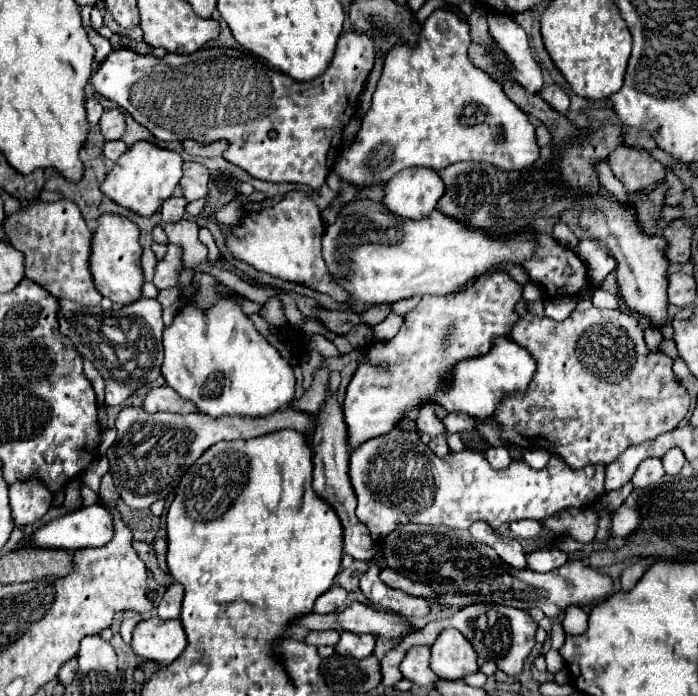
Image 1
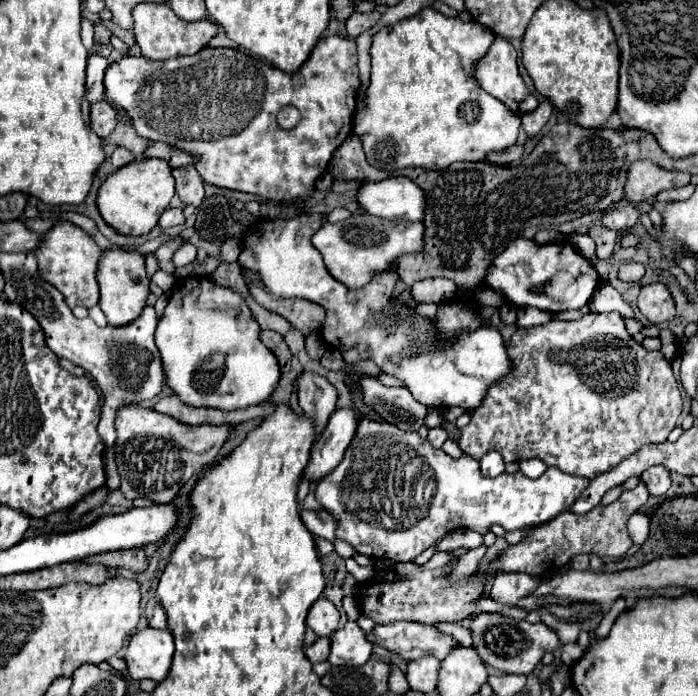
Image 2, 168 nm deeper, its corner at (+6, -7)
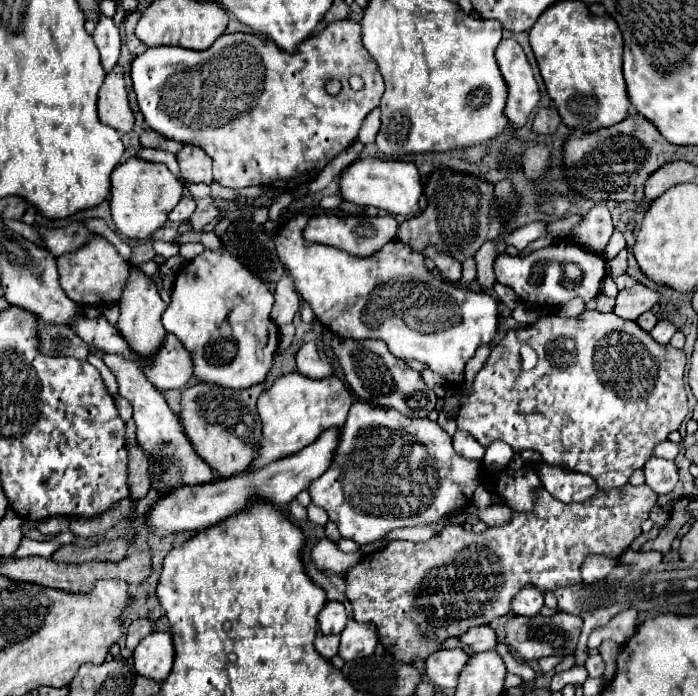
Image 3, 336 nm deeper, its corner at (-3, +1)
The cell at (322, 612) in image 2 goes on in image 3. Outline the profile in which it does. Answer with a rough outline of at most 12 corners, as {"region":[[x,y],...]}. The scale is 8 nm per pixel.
{"region":[[328,602],[318,622],[322,634],[340,634],[348,622],[342,602]]}

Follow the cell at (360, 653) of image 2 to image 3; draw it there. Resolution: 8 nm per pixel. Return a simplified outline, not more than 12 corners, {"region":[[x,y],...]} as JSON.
{"region":[[346,624],[338,654],[370,656],[378,644],[374,624]]}

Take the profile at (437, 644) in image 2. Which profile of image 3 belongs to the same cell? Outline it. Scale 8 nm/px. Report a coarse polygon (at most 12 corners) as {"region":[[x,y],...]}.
{"region":[[490,626],[470,628],[460,640],[474,652],[496,650],[498,634]]}

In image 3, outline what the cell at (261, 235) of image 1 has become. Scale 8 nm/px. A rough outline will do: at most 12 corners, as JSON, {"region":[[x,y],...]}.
{"region":[[398,238],[376,256],[276,250],[316,318],[378,338],[452,388],[498,302],[436,276]]}

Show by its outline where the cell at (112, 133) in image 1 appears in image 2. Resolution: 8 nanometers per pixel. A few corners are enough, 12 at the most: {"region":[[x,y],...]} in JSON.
{"region":[[107,100],[91,104],[91,128],[109,138],[117,112]]}

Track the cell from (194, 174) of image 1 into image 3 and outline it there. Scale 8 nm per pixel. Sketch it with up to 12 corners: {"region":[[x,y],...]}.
{"region":[[192,144],[176,154],[182,176],[212,182],[212,158]]}

